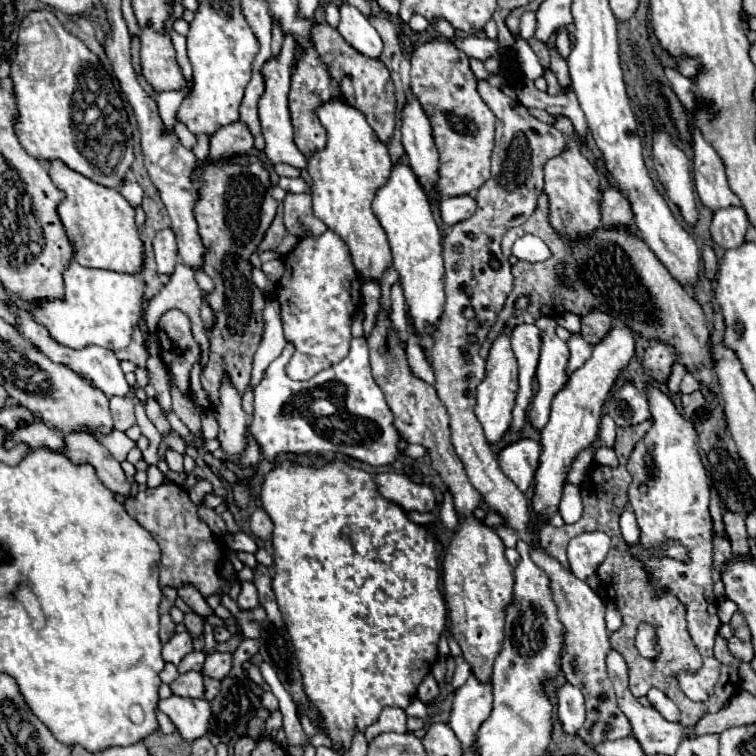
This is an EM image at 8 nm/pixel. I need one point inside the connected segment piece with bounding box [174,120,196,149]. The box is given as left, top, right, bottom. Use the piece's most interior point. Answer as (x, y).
(187, 139)

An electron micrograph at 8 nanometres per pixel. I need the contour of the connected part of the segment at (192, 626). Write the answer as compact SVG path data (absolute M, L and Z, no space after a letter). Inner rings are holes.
M194 612L184 616L184 626L186 626L186 630L190 632L192 638L198 638L202 634L202 618L198 614L194 614Z

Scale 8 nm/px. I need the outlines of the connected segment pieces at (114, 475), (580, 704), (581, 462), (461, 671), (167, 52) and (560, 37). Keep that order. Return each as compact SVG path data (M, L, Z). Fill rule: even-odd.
M72 432L64 436L66 446L62 452L76 464L90 462L100 478L100 482L114 494L130 496L130 482L120 466L120 462L92 436L86 432Z
M564 684L558 690L558 720L568 734L576 734L584 724L584 696L572 686Z
M586 448L586 450L574 460L574 466L572 466L570 474L568 474L568 482L570 482L570 484L580 486L580 484L584 482L586 474L588 474L588 468L590 468L590 464L592 464L592 458L594 458L592 450Z
M456 658L456 670L454 670L454 676L452 676L452 682L450 686L454 690L458 690L470 676L470 666L464 662L464 658Z
M146 24L140 34L140 58L142 74L154 86L156 92L178 90L184 86L184 78L176 64L176 52L172 38L166 30L154 30L152 24Z
M561 28L559 29L559 31L560 32L557 33L557 38L556 38L556 47L559 54L564 59L567 59L571 52L571 42L565 28Z

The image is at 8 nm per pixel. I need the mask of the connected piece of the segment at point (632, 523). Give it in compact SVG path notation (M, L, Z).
M624 508L622 516L620 516L620 528L622 528L622 536L628 544L638 542L638 524L636 524L634 512L630 512L630 508Z

